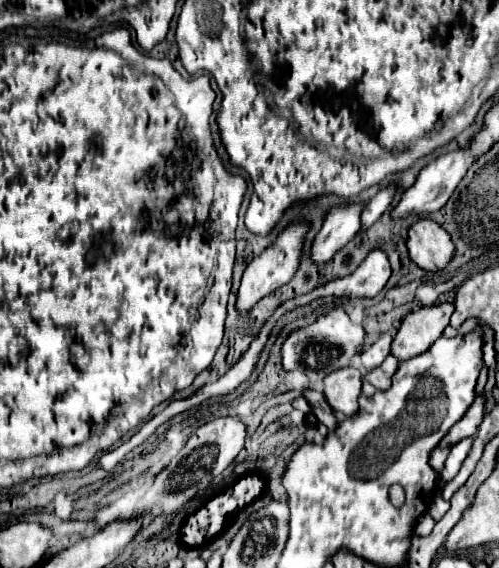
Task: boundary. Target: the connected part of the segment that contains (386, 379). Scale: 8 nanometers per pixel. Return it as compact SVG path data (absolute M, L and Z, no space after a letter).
M389 355L385 361L383 361L383 365L379 365L377 369L371 369L371 371L367 371L365 373L365 381L369 381L373 387L377 387L377 389L389 389L389 385L391 385L391 377L393 377L393 373L395 373L395 369L397 369L397 359L393 357L393 355Z

